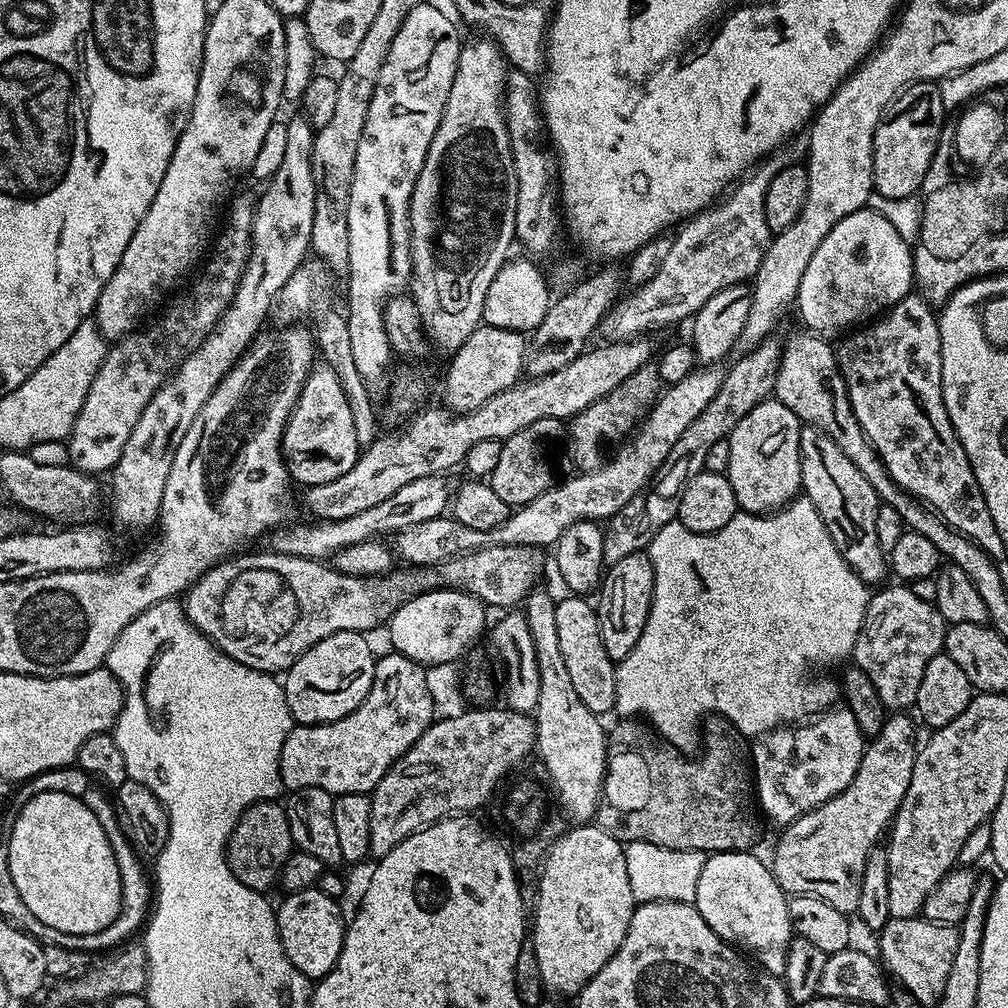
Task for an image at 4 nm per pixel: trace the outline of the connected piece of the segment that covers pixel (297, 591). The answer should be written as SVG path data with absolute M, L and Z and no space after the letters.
M488 544L485 548L479 548L473 552L464 552L460 556L450 558L441 564L425 564L423 566L404 566L399 570L393 570L383 576L347 576L341 572L336 571L335 568L329 566L327 563L319 560L307 560L306 558L298 558L297 556L287 556L286 554L278 554L271 550L265 552L256 552L253 556L244 556L245 554L237 555L235 558L229 558L209 570L206 574L202 574L196 579L195 584L188 589L186 595L183 597L182 603L184 605L184 613L188 616L188 621L191 622L201 636L207 636L216 647L221 648L222 651L230 658L234 658L238 662L242 662L246 666L250 666L259 672L266 672L269 674L280 674L292 667L302 654L306 654L306 650L310 650L318 642L322 642L322 638L330 638L330 634L338 634L339 632L362 632L365 634L371 633L371 628L376 628L385 623L388 617L395 612L396 607L400 604L405 604L411 596L416 596L420 592L427 592L433 588L455 588L458 592L468 592L471 596L476 596L486 606L492 604L499 610L508 610L513 606L519 605L524 597L537 587L540 575L544 572L544 556L541 549L531 548L526 544Z

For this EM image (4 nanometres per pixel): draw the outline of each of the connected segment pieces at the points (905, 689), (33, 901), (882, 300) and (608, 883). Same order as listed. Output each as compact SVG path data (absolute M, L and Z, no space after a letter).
M896 582L893 585L893 588L884 586L869 595L866 618L862 622L862 630L858 630L851 659L855 667L860 668L862 674L870 678L870 682L874 682L874 690L878 690L878 698L883 702L885 709L908 710L915 705L918 698L918 686L922 686L922 674L926 674L930 658L941 655L946 625L935 604L922 602L922 598L918 598L918 594L914 594L911 587L903 583Z
M60 792L40 793L21 805L16 813L18 813L16 821L13 822L12 829L8 832L8 839L6 839L8 865L10 866L10 878L22 898L26 910L30 910L30 914L34 914L34 918L38 918L38 922L42 922L46 926L54 926L54 930L62 930L62 934L81 936L82 934L98 934L98 930L106 930L106 926L110 926L110 922L114 922L114 918L118 918L120 905L124 899L124 886L118 874L110 838L106 838L106 830L102 830L102 822L98 822L98 818L94 818L94 814L90 814L87 803L81 797Z
M865 206L842 218L842 222L822 238L822 246L814 250L814 258L810 258L806 274L802 274L796 304L807 331L832 338L843 328L851 329L879 317L913 288L912 248L882 214Z
M599 826L572 827L576 828L553 839L543 857L544 869L540 868L538 872L540 885L536 888L536 913L530 916L530 948L532 944L540 980L552 991L549 993L560 998L575 997L586 982L590 982L590 978L614 958L618 946L622 946L622 938L626 938L630 918L638 903L630 890L630 874L626 874L625 845Z

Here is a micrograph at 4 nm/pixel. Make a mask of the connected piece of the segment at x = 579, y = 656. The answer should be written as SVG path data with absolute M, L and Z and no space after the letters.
M568 594L565 595L565 600L562 598L556 600L556 609L554 610L554 619L558 626L558 643L562 645L562 659L566 661L566 670L570 673L570 682L574 685L574 691L578 694L578 698L586 705L586 707L597 714L605 714L604 712L612 712L616 707L616 664L610 658L610 654L606 654L606 646L602 642L602 634L600 633L600 617L597 609L594 607L591 599L585 598L580 594Z

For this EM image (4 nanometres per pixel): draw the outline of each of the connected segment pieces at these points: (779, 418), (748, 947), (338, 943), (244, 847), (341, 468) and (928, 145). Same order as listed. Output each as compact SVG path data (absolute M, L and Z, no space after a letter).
M769 398L756 404L750 414L734 426L734 430L726 437L730 446L730 462L726 473L730 486L734 486L736 507L742 512L757 514L771 514L787 508L793 500L801 495L800 487L800 419L789 408L782 406L782 402Z
M751 851L711 853L704 861L702 874L698 874L694 903L698 914L706 918L706 926L710 926L714 934L718 934L727 944L735 946L741 953L747 954L771 976L783 977L786 970L786 954L794 935L788 909L789 897L772 877L771 867L752 855Z
M317 887L301 892L289 892L283 897L280 908L275 909L276 929L286 958L309 981L319 981L338 962L338 954L344 945L345 917L340 917L340 908L335 899L319 891Z
M261 802L251 806L240 815L226 847L228 866L232 875L246 886L264 894L271 884L277 883L280 869L284 867L286 858L294 850L290 822L285 805L280 802Z
M317 363L308 374L284 427L282 455L289 477L295 483L297 480L300 486L330 482L354 466L358 455L354 438L354 414L350 414L346 390L342 390L338 374L334 374L328 363Z
M930 80L908 85L893 99L890 111L872 135L872 187L875 195L906 200L923 189L940 141L940 131L946 123L944 115L946 109L939 93L939 83Z

